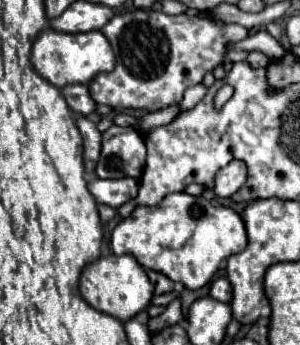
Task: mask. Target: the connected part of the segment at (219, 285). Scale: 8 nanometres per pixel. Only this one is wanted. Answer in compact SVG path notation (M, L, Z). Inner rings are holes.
M220 276L212 282L210 286L210 296L216 298L216 300L222 300L222 302L230 302L232 300L232 286L228 282L226 276Z

